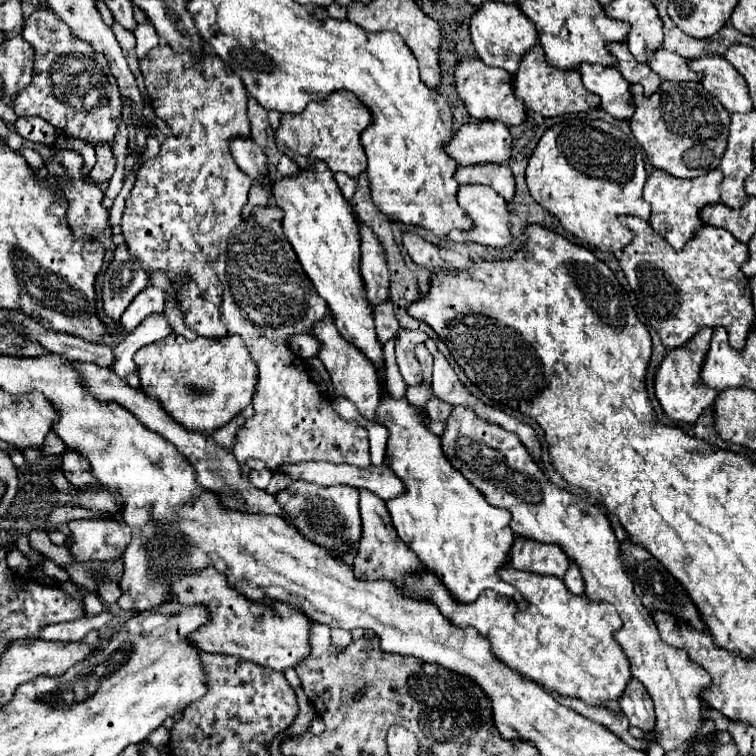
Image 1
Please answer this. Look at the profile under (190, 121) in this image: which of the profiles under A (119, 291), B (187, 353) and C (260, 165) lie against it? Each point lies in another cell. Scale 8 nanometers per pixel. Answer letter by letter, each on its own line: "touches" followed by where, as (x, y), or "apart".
A: touches (137, 259)
B: touches (251, 359)
C: touches (234, 159)

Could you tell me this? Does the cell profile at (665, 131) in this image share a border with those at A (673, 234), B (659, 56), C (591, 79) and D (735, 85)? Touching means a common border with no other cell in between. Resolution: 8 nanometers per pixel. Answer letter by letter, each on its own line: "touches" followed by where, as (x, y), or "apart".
A: touches (681, 177)
B: touches (682, 80)
C: touches (632, 102)
D: touches (715, 97)

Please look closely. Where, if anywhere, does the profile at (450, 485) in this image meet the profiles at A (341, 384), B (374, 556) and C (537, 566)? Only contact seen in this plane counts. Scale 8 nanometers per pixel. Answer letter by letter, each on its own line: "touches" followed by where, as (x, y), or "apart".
A: touches (379, 406)
B: touches (401, 538)
C: touches (510, 550)

